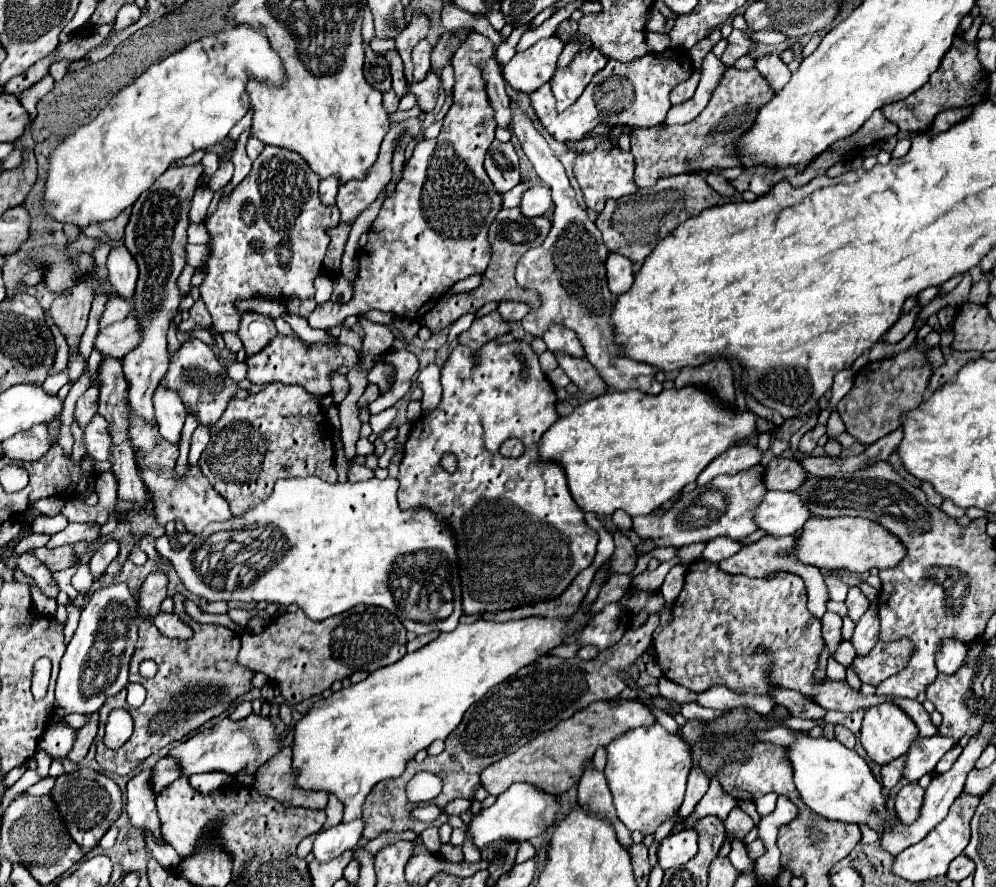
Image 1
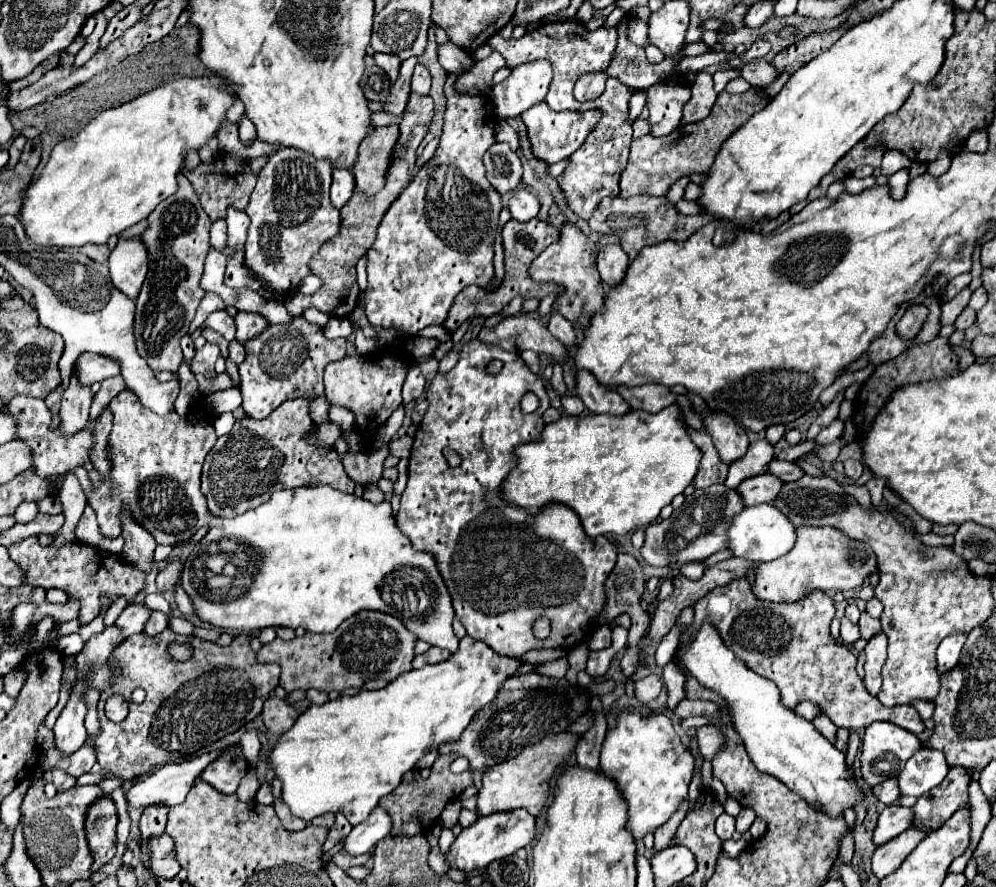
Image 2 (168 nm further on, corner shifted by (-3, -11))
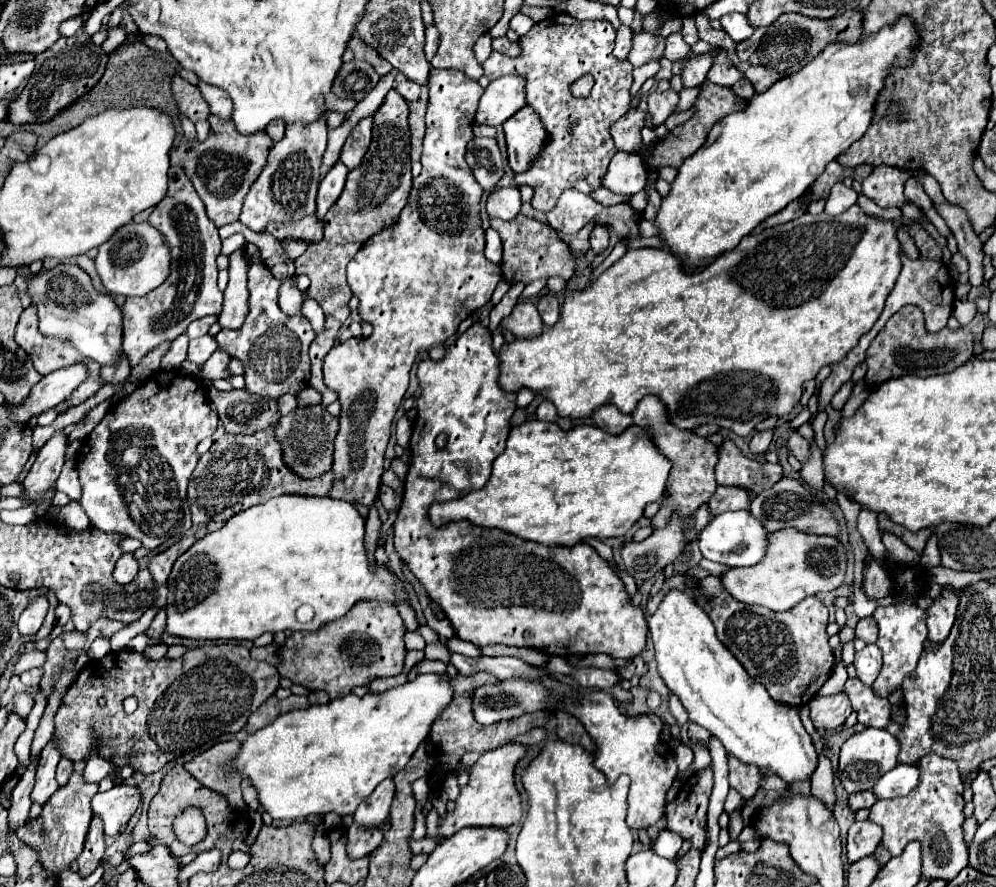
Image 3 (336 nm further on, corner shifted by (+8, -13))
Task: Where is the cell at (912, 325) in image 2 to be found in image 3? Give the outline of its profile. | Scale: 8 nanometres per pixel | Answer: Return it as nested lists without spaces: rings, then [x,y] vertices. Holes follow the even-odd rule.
[[[905,305],[905,309],[897,311],[881,329],[881,333],[873,339],[873,343],[867,349],[867,387],[879,387],[883,381],[903,375],[941,375],[951,373],[953,369],[961,367],[965,361],[973,357],[975,337],[971,331],[965,329],[949,329],[945,327],[939,333],[929,333],[925,329],[925,319],[921,309],[915,305]]]

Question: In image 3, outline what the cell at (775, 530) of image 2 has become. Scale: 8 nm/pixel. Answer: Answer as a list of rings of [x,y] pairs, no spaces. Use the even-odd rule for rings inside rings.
[[[729,511],[711,519],[699,533],[699,549],[705,559],[723,563],[727,567],[751,567],[765,555],[767,533],[765,527],[751,517],[749,511]]]

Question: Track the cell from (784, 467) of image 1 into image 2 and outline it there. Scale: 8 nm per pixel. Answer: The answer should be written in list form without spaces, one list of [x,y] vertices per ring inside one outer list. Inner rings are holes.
[[[762,473],[762,475],[756,475],[740,483],[738,491],[746,505],[760,505],[760,503],[772,503],[776,495],[782,491],[782,487],[784,483],[776,479],[776,475]]]

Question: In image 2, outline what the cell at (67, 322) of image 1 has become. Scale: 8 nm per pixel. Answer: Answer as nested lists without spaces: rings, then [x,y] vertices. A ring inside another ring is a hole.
[[[70,373],[70,385],[62,397],[60,407],[60,419],[62,419],[62,431],[64,435],[72,435],[88,425],[88,407],[92,403],[92,391],[90,385],[80,383],[78,373]]]

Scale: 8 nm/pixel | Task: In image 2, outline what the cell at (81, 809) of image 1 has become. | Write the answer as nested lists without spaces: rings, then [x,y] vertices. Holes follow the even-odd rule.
[[[108,795],[96,799],[88,807],[84,829],[90,853],[94,857],[92,871],[98,871],[116,853],[116,823],[116,805]]]

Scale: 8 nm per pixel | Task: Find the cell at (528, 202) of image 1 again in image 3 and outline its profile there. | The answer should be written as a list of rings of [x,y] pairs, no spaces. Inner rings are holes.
[[[495,187],[485,203],[485,209],[489,217],[499,217],[499,219],[513,219],[521,211],[521,195],[517,187]]]

